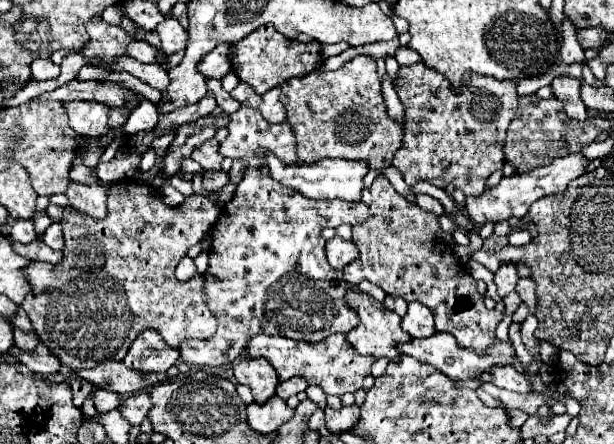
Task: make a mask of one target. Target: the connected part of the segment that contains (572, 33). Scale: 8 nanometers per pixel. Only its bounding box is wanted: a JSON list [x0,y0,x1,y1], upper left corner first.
[561,16,585,64]

